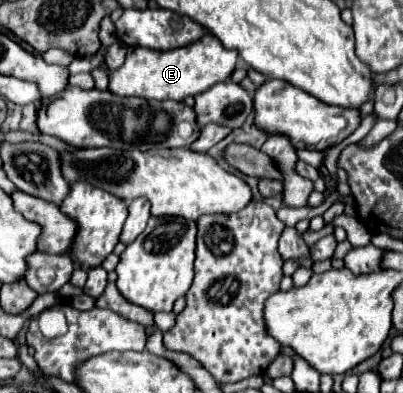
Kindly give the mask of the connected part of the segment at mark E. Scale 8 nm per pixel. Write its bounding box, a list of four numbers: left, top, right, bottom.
[108,34,238,102]

